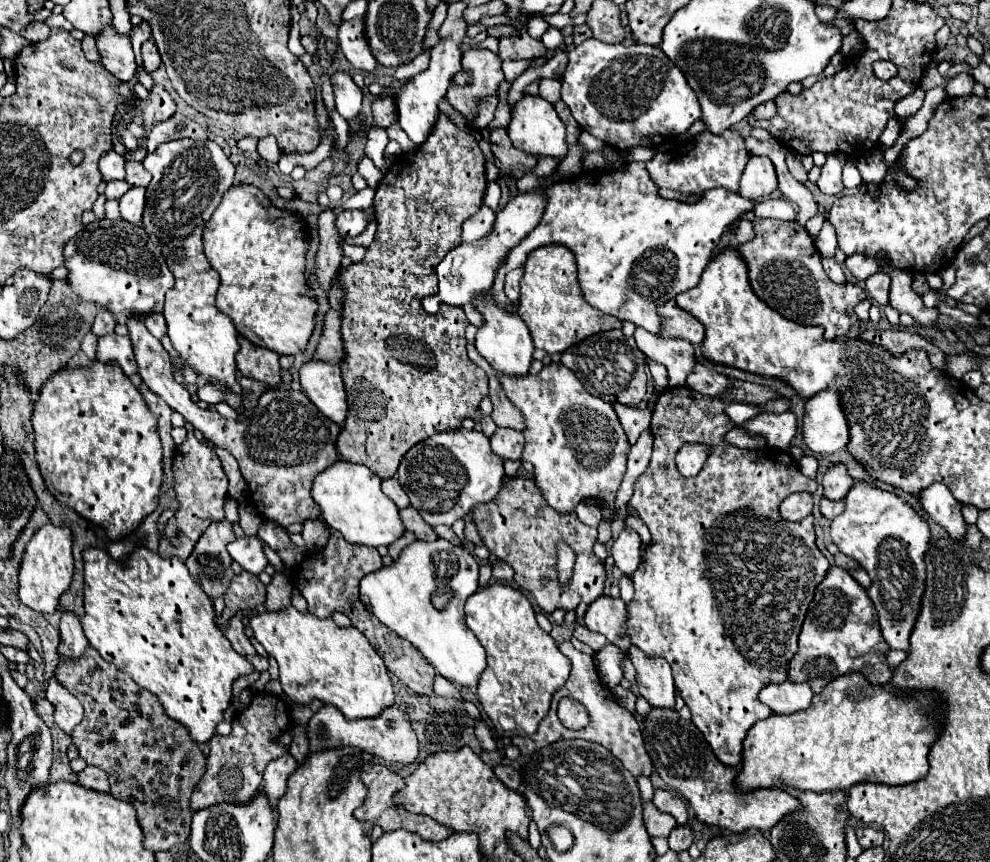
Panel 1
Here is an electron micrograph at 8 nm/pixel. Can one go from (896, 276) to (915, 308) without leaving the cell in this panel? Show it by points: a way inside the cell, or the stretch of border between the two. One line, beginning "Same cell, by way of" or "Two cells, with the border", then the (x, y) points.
Same cell, by way of (900, 300)

